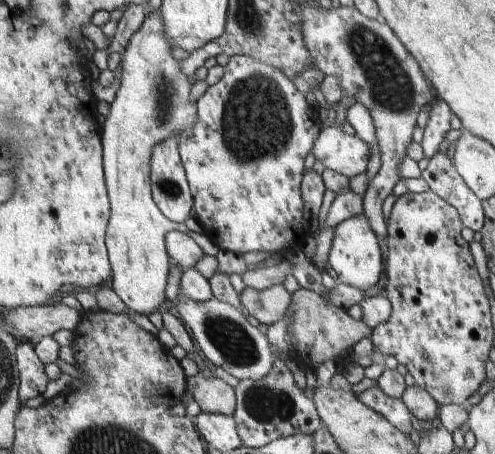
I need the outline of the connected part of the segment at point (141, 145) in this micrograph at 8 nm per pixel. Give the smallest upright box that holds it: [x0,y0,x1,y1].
[103,9,219,316]

